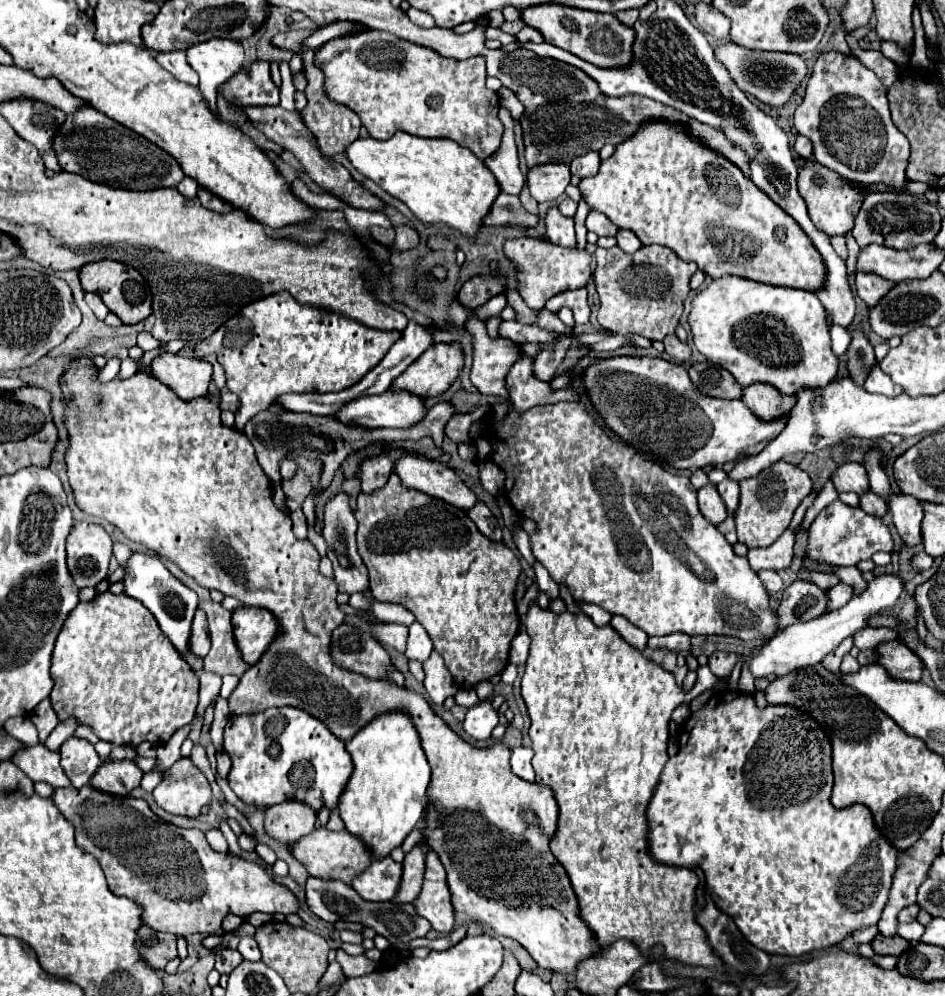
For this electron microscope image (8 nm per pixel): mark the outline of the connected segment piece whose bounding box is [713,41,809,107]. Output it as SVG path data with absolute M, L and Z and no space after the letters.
M723 41L715 49L715 59L729 71L731 79L737 83L737 87L745 93L755 97L757 101L771 105L771 107L783 107L791 95L797 91L797 87L805 81L809 69L801 55L793 53L767 53L767 51L749 51L745 47L739 47L733 41Z

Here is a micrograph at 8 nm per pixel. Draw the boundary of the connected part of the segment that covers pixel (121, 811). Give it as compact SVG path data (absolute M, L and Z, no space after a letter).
M85 785L81 789L65 787L55 789L53 803L59 811L75 825L75 843L89 851L105 871L109 889L113 895L125 895L139 905L143 905L143 923L155 931L165 931L173 935L191 935L191 933L217 933L225 915L233 913L241 919L251 913L297 913L297 897L285 887L275 883L269 873L255 861L247 861L233 853L217 853L209 847L205 833L201 829L181 829L161 821L143 799L133 797L115 797Z

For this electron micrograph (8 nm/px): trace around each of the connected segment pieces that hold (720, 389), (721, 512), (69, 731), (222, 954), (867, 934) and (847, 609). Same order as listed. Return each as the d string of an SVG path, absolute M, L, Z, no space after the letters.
M693 363L689 367L689 377L703 395L717 399L741 399L743 395L743 387L733 379L727 369L717 363Z
M705 485L699 489L699 509L705 519L709 519L713 525L727 519L725 503L721 503L721 497L713 485Z
M71 719L71 721L67 721L67 723L59 723L55 729L53 729L53 733L49 735L49 739L47 739L47 747L49 747L49 751L59 751L59 747L73 735L73 731L75 731L75 727L77 727L77 723Z
M223 947L223 949L217 949L215 951L215 969L219 973L227 973L229 975L241 961L243 961L243 957L239 955L237 949Z
M869 927L869 929L861 929L857 933L853 933L853 947L851 947L851 953L857 953L857 945L859 943L869 943L873 937L877 935L877 927Z
M883 575L877 577L869 583L867 591L859 597L853 597L845 607L831 611L827 615L821 615L817 619L811 619L807 623L795 623L793 627L785 627L779 631L763 649L759 655L751 659L751 673L755 677L765 677L769 673L777 675L787 675L791 671L803 669L803 667L813 667L819 663L827 653L831 653L845 637L851 637L855 631L867 627L867 619L873 613L885 611L893 607L903 591L903 579L897 575Z

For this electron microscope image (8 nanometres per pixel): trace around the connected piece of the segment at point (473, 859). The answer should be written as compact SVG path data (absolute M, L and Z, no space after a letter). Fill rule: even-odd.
M81 359L81 361L75 361L71 365L71 369L67 369L67 373L65 373L65 381L67 381L69 389L73 391L73 401L71 403L65 401L67 403L67 421L65 423L67 423L67 431L69 431L69 449L67 449L65 461L67 461L69 483L71 483L77 507L81 511L93 515L93 517L107 519L127 539L131 539L135 543L143 543L151 551L167 557L183 573L193 577L201 587L217 589L223 595L239 599L243 605L263 607L263 609L271 611L275 615L275 619L277 619L277 625L279 625L277 639L267 647L267 651L261 655L261 659L255 665L251 665L241 675L241 681L239 681L237 689L229 697L229 701L231 701L229 703L231 705L229 711L231 713L257 713L257 711L263 711L263 709L269 709L269 707L291 705L291 707L303 709L309 715L313 715L315 719L323 721L329 727L329 731L337 739L343 739L343 741L349 741L353 735L357 735L357 729L365 727L365 723L369 723L369 719L375 719L381 713L405 711L413 719L413 725L417 727L417 733L419 733L419 739L421 739L421 747L423 747L425 757L427 757L427 761L431 765L431 781L429 781L429 787L427 787L427 807L425 807L423 835L425 835L425 843L429 843L431 851L437 853L437 857L441 859L441 863L443 863L445 871L447 871L447 883L449 883L451 903L453 903L455 911L463 911L471 919L475 919L475 921L479 921L483 925L489 925L497 935L511 937L511 939L519 941L529 951L529 955L539 963L539 967L545 967L545 969L551 969L551 971L563 973L563 975L575 975L577 963L587 959L587 957L591 957L591 955L595 955L597 951L601 951L601 947L593 939L593 933L589 931L589 927L585 927L585 923L581 923L579 909L577 909L577 897L575 897L575 893L571 889L569 877L567 877L565 869L561 867L561 863L553 857L553 853L549 849L549 839L555 833L557 815L559 815L559 807L557 807L557 801L553 797L553 791L547 785L527 783L527 781L519 779L517 775L513 775L513 771L509 767L511 749L505 747L503 743L495 743L495 745L489 745L489 747L475 747L475 745L463 741L453 729L449 729L449 725L441 717L437 717L433 713L429 703L421 695L417 695L415 691L411 691L407 687L399 687L399 685L395 685L391 681L385 681L385 679L381 679L381 681L367 679L363 675L357 675L355 671L345 671L343 667L337 667L337 663L333 663L333 657L331 657L331 631L335 627L339 627L343 623L343 619L345 619L345 613L339 609L339 605L335 601L335 597L337 597L335 581L333 581L333 577L325 577L325 575L319 573L321 557L319 557L317 549L313 547L313 543L311 541L299 541L293 535L291 517L289 517L289 513L283 513L283 511L279 511L275 507L275 503L271 499L269 479L261 471L261 465L255 459L253 445L249 443L249 439L245 439L245 433L241 433L237 429L231 429L231 427L225 427L221 423L221 417L219 417L221 409L219 409L217 403L213 403L209 397L197 397L197 399L191 399L191 401L183 401L169 387L165 387L159 379L155 379L151 373L141 373L139 371L139 373L135 373L133 377L129 377L125 381L115 377L109 383L99 383L97 381L97 371L99 369L93 369L89 359ZM97 399L103 399L103 403L97 405Z

